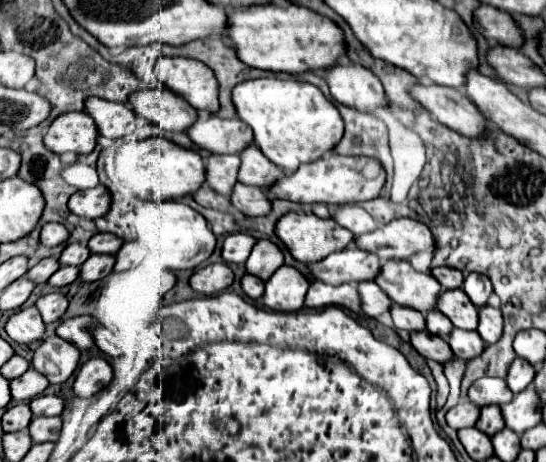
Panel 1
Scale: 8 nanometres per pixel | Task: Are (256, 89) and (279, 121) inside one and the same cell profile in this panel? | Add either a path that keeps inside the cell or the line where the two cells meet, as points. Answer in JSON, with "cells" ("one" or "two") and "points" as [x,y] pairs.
{"cells":"one","points":[[274,102]]}

